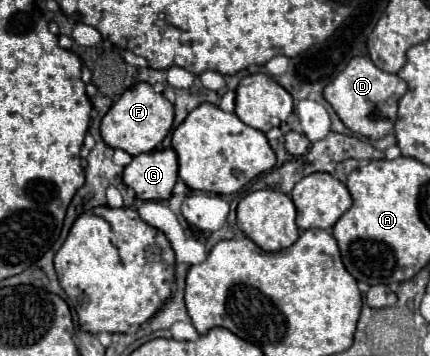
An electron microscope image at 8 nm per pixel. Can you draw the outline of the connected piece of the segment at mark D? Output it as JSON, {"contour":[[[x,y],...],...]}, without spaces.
{"contour":[[[356,56],[348,62],[348,66],[324,88],[324,98],[336,110],[340,120],[352,132],[358,132],[370,140],[380,140],[388,132],[392,132],[398,112],[398,100],[408,90],[406,82],[396,74],[388,74],[374,66],[368,56]]]}

